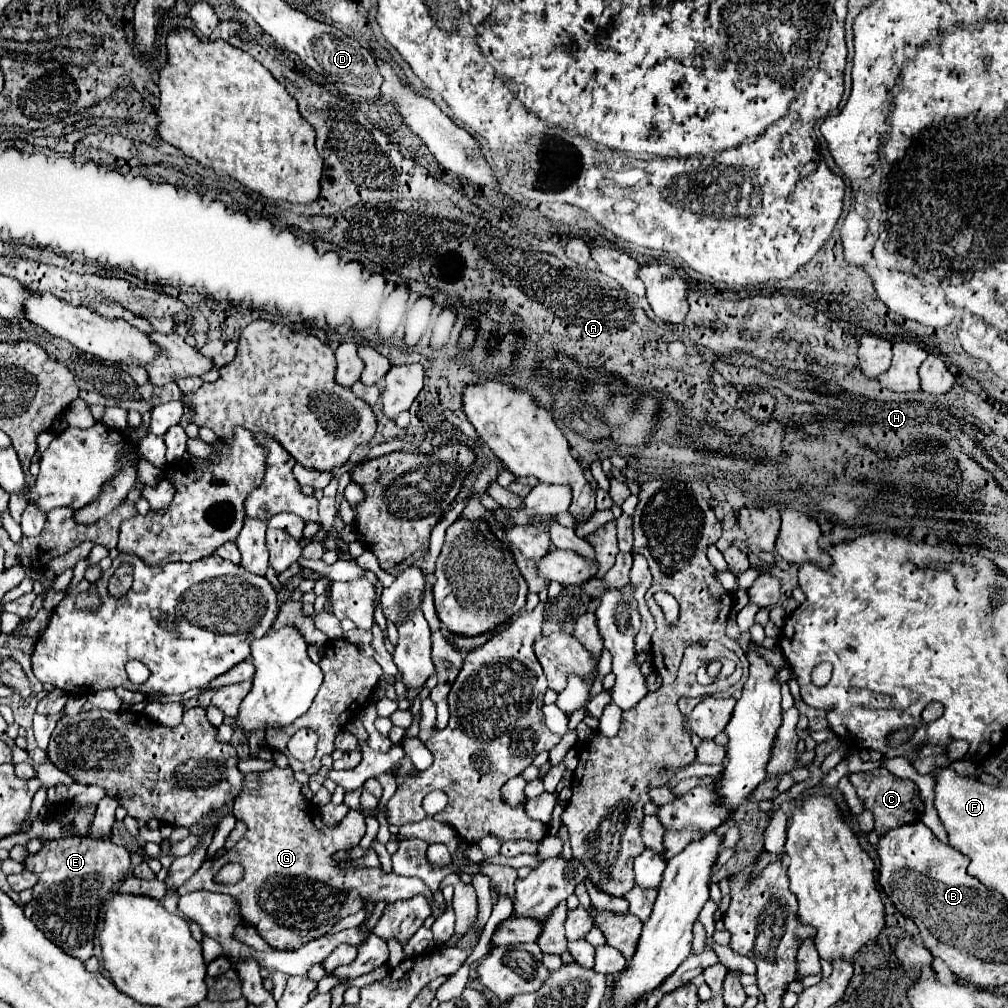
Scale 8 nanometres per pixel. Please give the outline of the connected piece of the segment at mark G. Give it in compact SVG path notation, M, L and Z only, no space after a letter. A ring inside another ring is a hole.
M274 765L268 771L246 773L246 787L242 787L242 795L234 799L234 815L246 825L246 833L224 859L238 861L244 867L242 881L222 887L212 881L218 869L198 869L182 887L178 887L178 893L186 895L206 889L232 895L240 905L242 921L250 923L272 949L296 951L300 945L320 939L340 919L356 913L368 901L392 903L414 895L426 895L434 917L440 917L446 911L446 905L434 903L434 893L418 877L386 875L380 867L344 869L342 861L336 861L334 855L358 847L366 833L364 815L350 809L336 827L326 827L318 809L304 799L302 785L294 779L290 767L282 769Z

